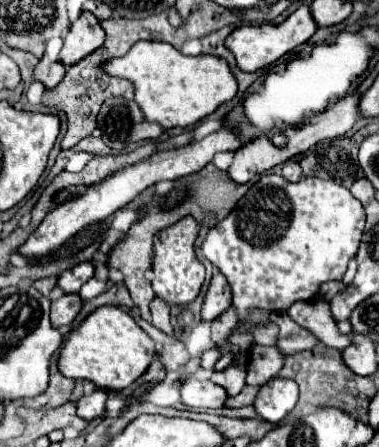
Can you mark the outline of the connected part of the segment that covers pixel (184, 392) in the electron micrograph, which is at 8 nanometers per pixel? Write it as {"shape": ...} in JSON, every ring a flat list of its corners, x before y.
{"shape":[[191,377,185,383,181,383,179,391,181,391,181,403,187,409,217,409,223,407,227,399,223,387,207,379,199,381,197,377]]}

